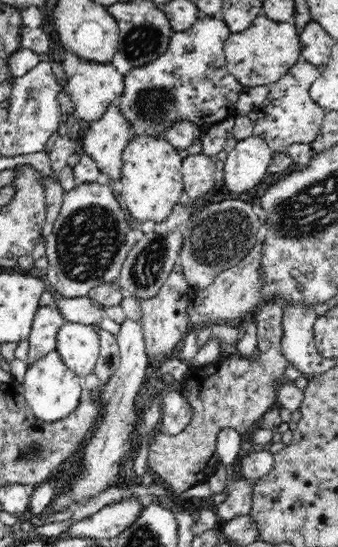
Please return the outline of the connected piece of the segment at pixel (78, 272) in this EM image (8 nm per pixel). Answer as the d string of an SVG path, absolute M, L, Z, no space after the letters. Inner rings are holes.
M85 182L77 184L63 198L52 232L46 237L45 255L48 259L45 279L58 297L87 296L90 289L118 279L117 251L125 245L125 235L134 225L126 209L121 207L116 192L116 185Z

